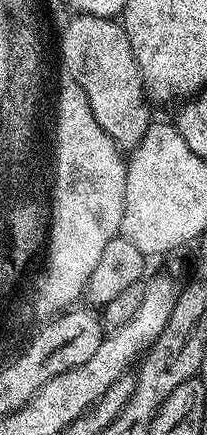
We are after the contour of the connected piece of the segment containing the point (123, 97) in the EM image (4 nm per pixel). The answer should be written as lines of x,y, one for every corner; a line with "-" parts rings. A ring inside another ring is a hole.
83,17
82,20
75,21
68,29
66,56
68,65
74,69
79,81
86,85
96,122
111,134
117,145
138,145
153,123
153,117
150,107
147,106
143,76
122,24
106,17
96,20

